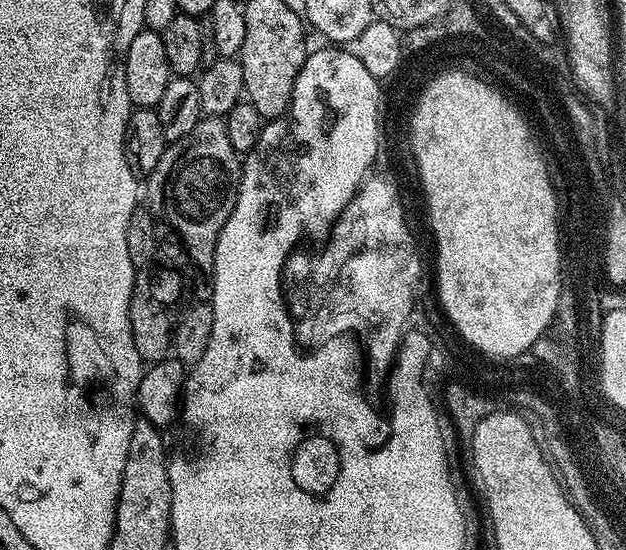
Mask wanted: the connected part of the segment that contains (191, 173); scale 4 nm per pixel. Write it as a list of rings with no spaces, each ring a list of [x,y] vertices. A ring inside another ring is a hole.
[[[204,116],[189,135],[170,142],[161,163],[149,174],[150,204],[163,212],[164,219],[179,232],[192,263],[207,275],[214,274],[217,239],[237,203],[240,176],[241,157],[229,143],[226,120],[209,116]]]

